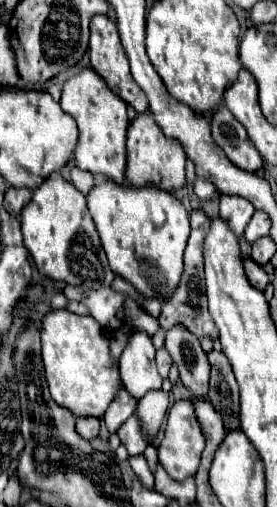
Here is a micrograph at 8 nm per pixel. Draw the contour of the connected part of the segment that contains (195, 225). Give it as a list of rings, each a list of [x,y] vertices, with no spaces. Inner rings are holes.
[[[198,210],[198,212],[192,212],[190,214],[190,224],[192,224],[192,234],[190,234],[190,240],[188,240],[188,246],[186,246],[186,254],[184,254],[184,274],[182,274],[182,280],[180,280],[180,286],[176,288],[172,300],[164,302],[162,304],[162,314],[158,318],[160,326],[164,330],[170,330],[174,326],[184,326],[186,330],[190,330],[196,338],[212,338],[216,340],[218,338],[218,328],[208,312],[208,300],[206,300],[206,292],[204,292],[204,258],[202,258],[202,240],[208,232],[208,216]]]

